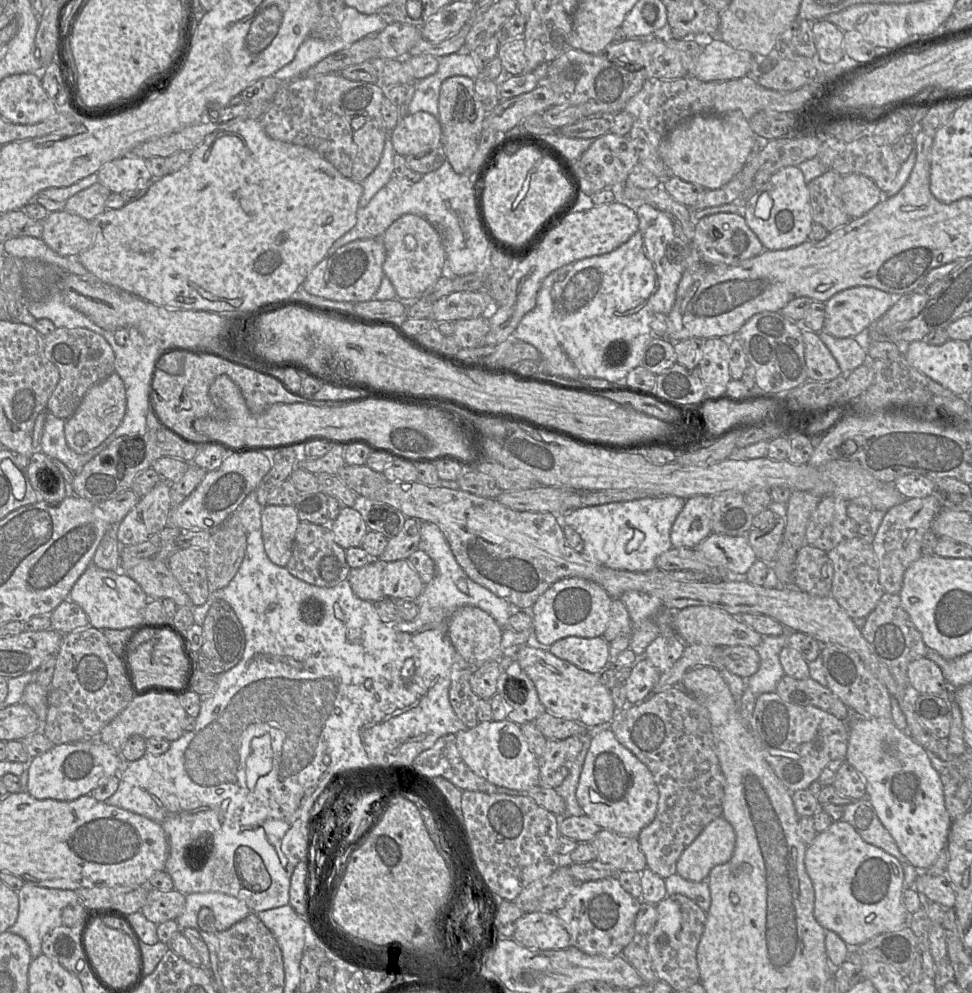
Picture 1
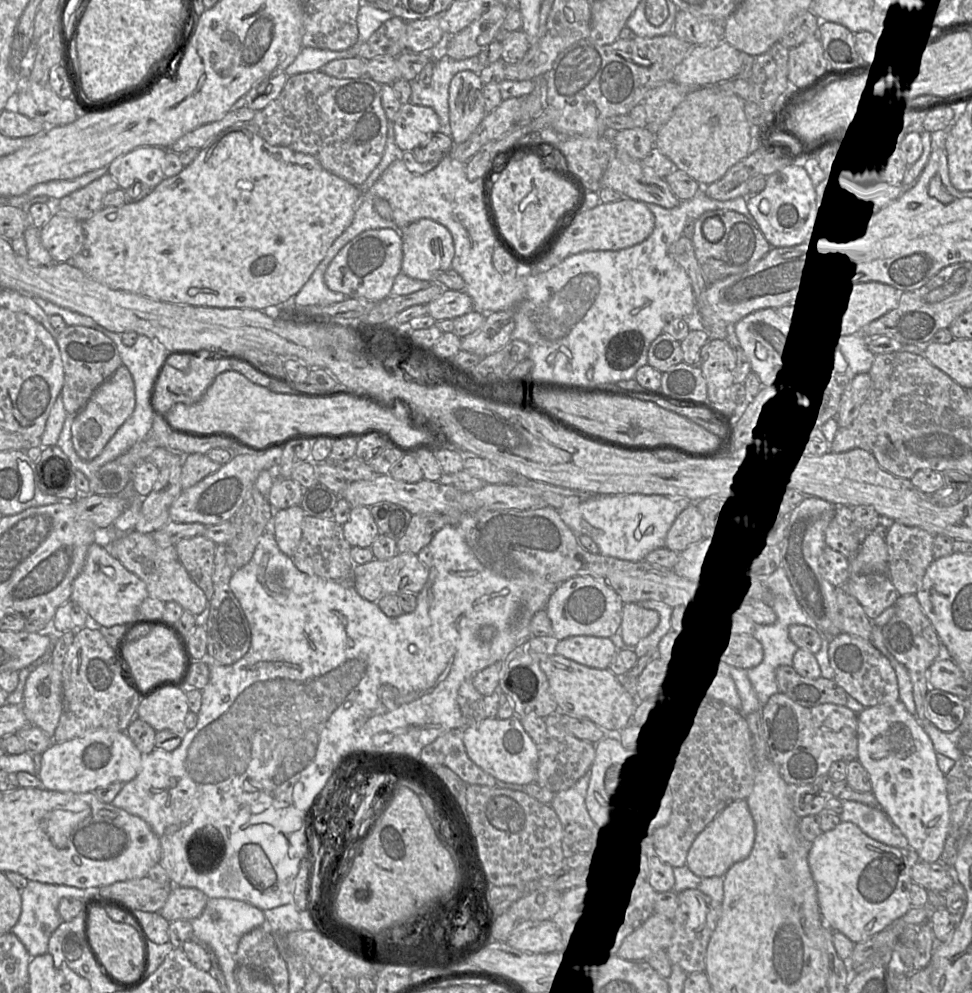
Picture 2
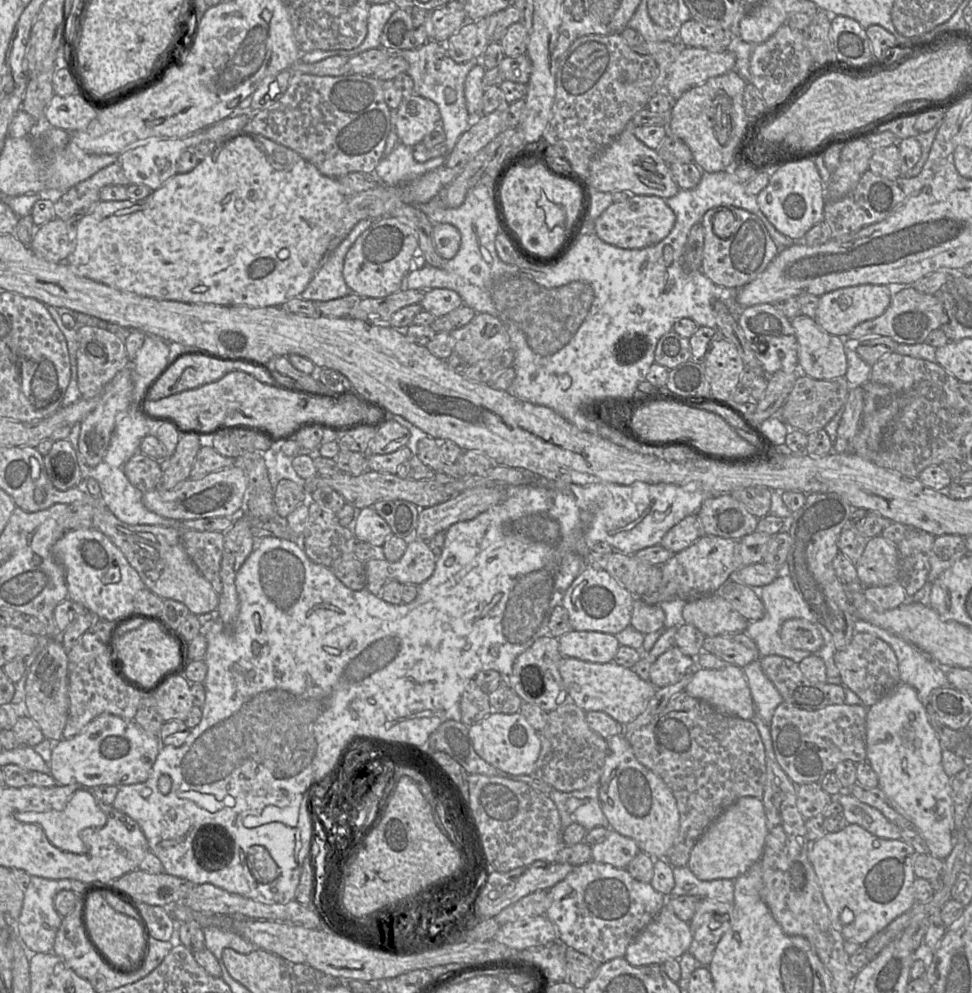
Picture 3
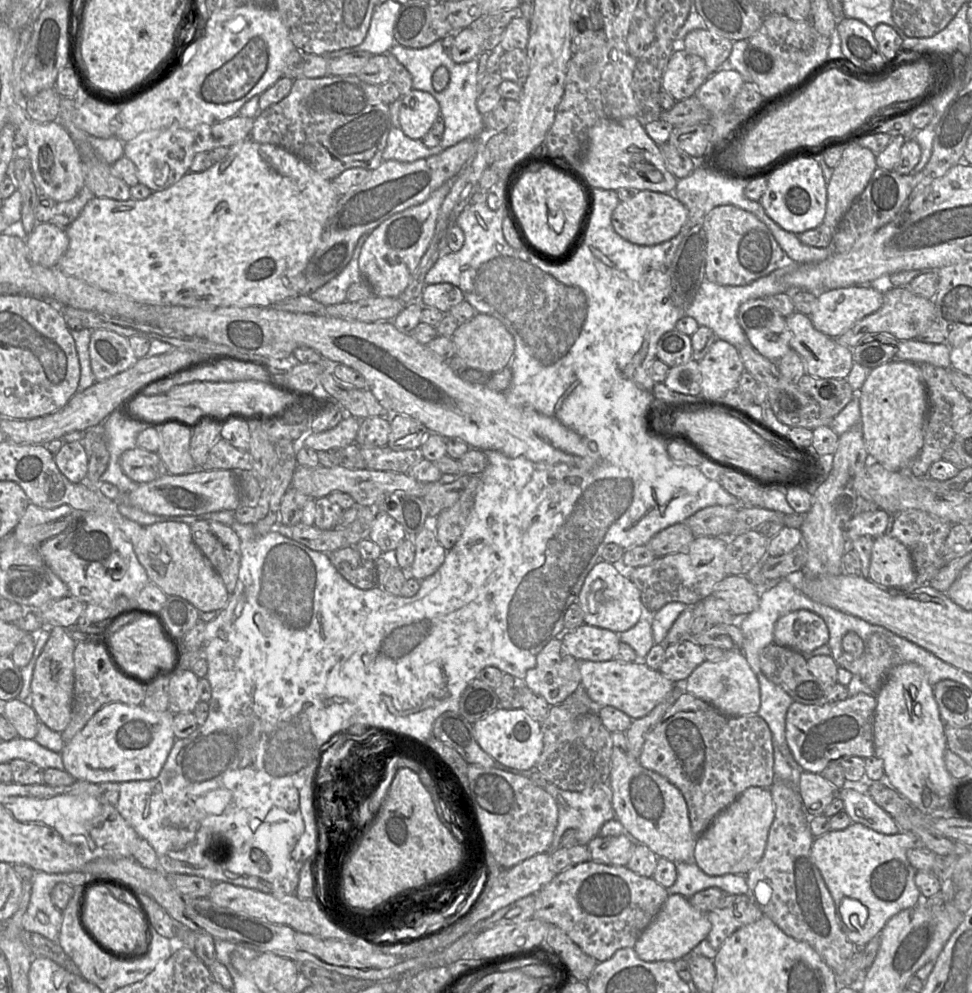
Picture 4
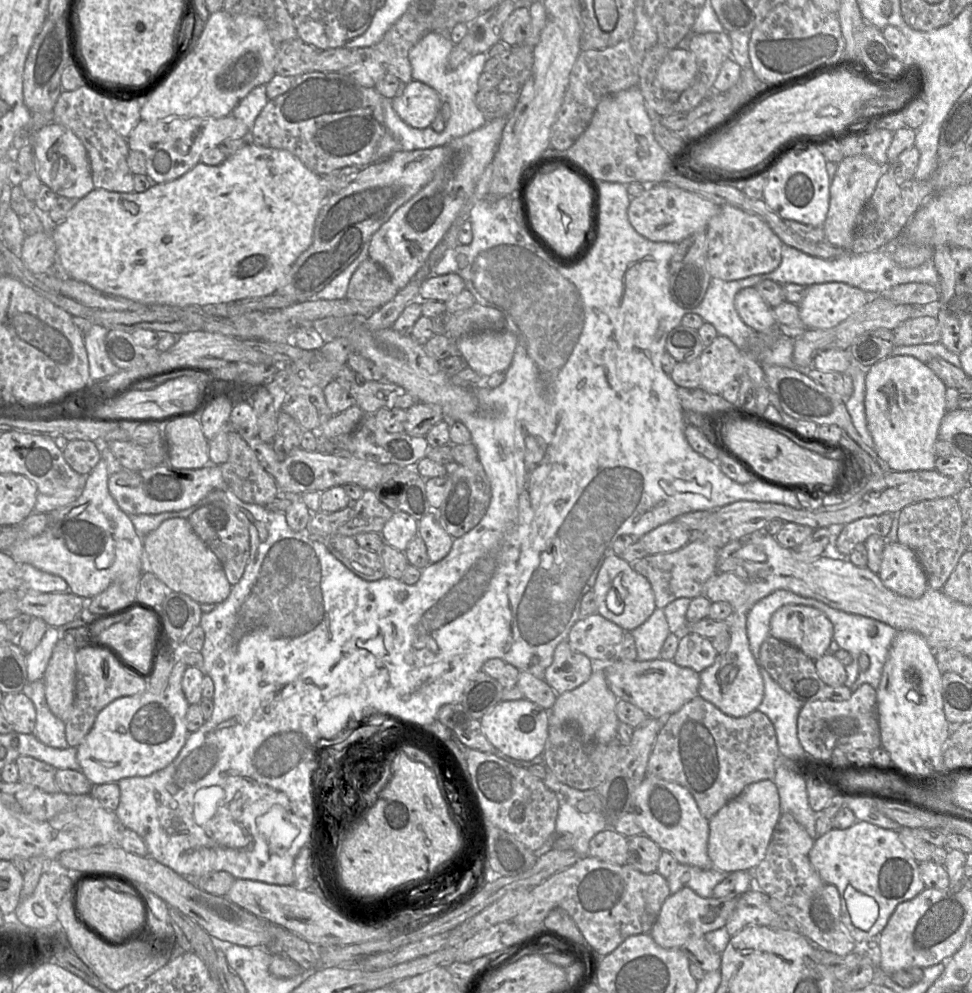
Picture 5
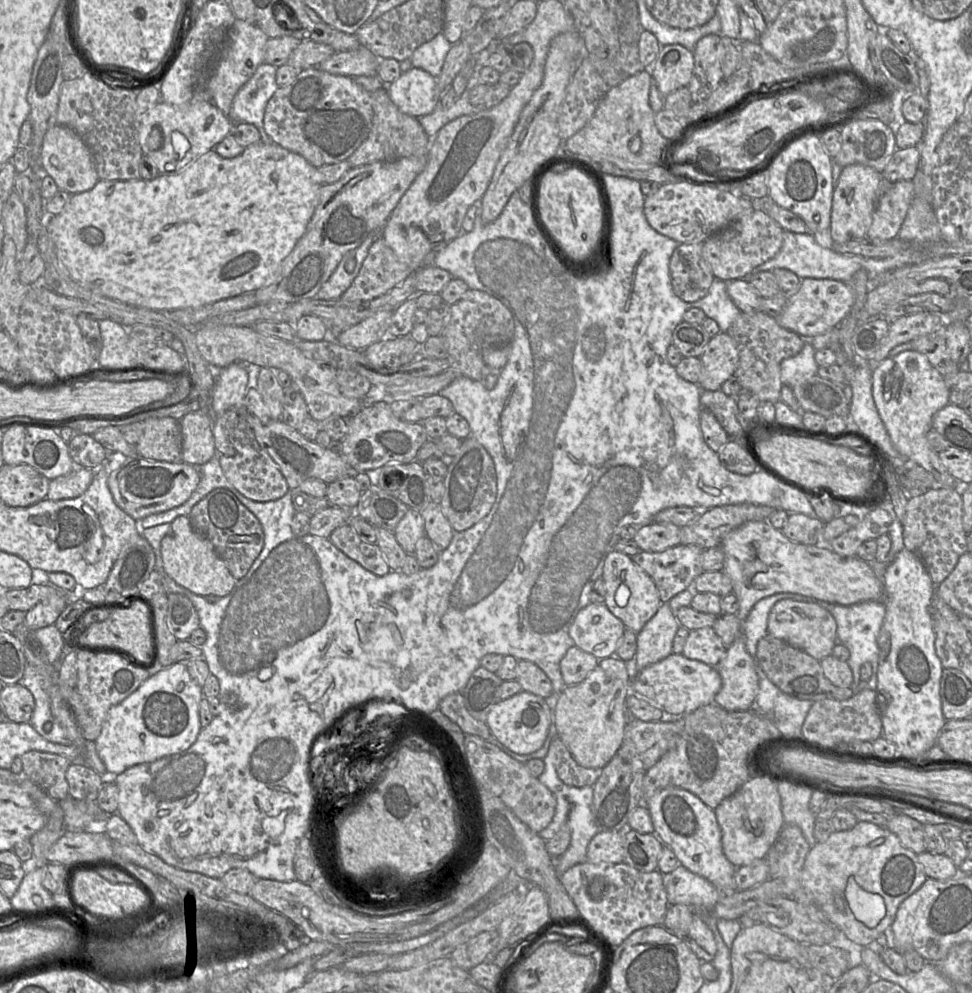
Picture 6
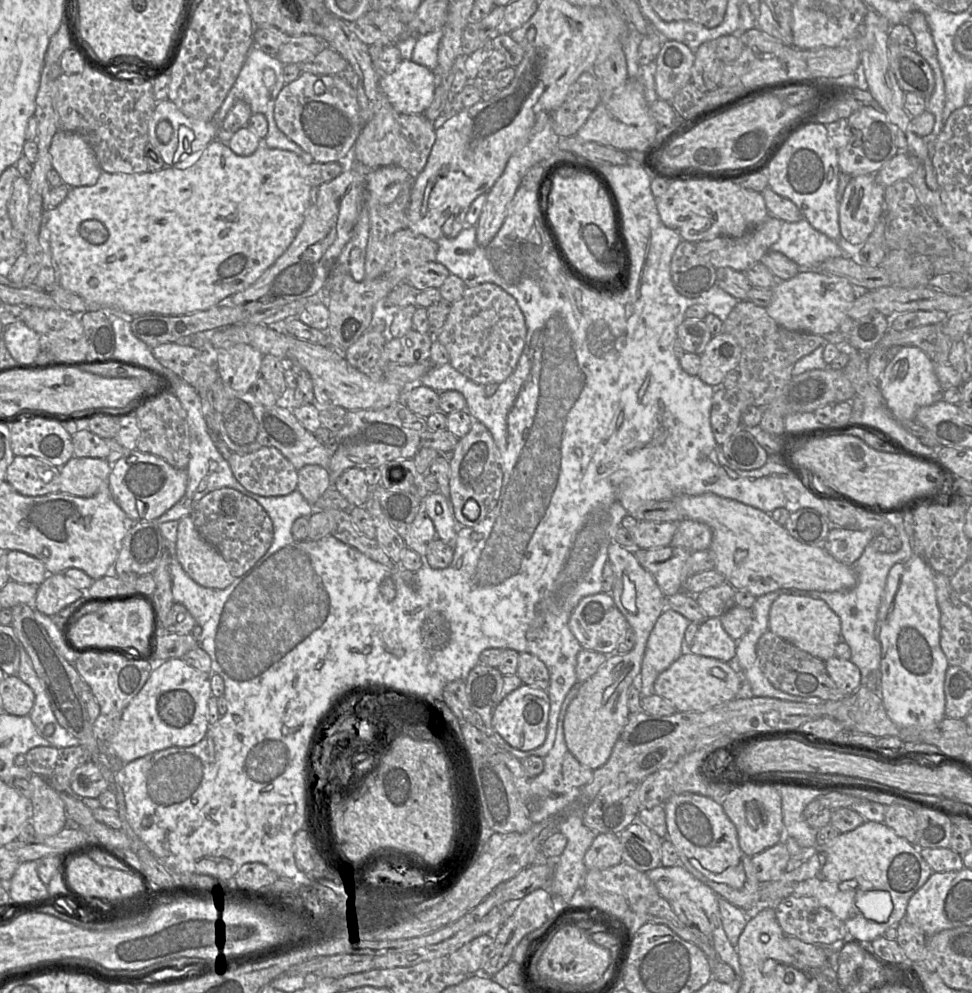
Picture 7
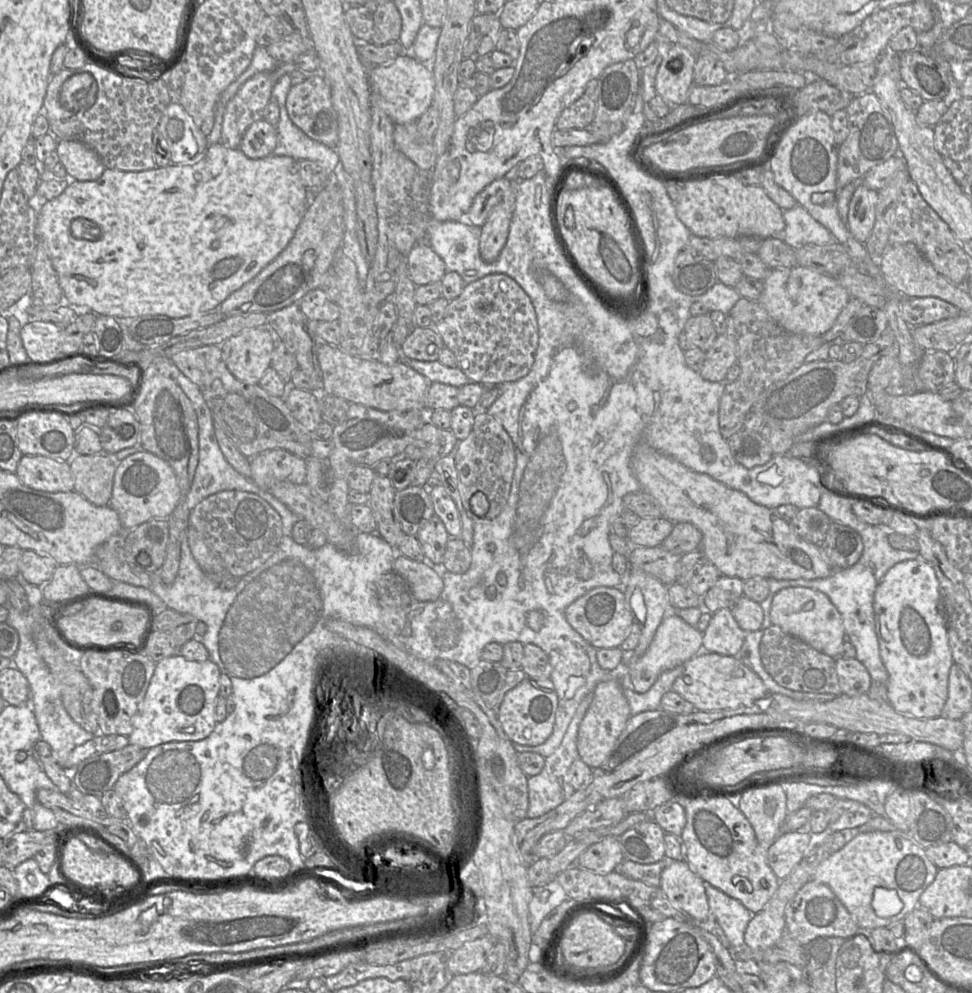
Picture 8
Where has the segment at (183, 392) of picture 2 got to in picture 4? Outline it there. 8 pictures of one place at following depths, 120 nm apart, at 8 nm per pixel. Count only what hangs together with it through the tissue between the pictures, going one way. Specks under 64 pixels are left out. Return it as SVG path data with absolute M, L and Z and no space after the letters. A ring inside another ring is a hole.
M223 360L212 366L198 368L179 374L173 378L165 379L150 386L145 390L145 393L151 395L161 394L165 393L175 385L193 381L225 382L241 380L271 382L270 376L259 366L231 360Z

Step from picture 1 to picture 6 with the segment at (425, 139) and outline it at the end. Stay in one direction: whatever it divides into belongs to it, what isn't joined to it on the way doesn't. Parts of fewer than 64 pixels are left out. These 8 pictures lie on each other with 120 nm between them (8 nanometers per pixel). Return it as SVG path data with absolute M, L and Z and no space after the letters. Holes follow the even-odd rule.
M411 67L386 87L396 107L414 118L429 115L438 106L436 78L423 69Z

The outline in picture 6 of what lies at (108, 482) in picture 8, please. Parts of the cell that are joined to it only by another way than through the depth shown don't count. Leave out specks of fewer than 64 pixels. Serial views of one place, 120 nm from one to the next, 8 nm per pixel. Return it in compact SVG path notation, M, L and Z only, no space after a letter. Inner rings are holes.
M74 466L66 475L50 480L46 499L58 501L82 495L93 479L94 470Z

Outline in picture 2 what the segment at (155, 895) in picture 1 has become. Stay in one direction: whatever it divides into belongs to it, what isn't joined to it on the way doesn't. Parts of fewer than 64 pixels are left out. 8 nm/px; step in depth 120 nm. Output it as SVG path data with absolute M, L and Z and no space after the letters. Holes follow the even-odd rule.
M174 886L159 913L168 922L193 920L202 913L208 899L196 888Z

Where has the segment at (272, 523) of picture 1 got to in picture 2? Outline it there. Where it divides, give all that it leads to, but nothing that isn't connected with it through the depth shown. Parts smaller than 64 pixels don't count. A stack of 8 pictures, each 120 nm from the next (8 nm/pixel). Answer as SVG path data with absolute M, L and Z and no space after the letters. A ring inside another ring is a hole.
M299 505L274 512L274 537L281 552L289 557L294 555L299 545L304 516Z

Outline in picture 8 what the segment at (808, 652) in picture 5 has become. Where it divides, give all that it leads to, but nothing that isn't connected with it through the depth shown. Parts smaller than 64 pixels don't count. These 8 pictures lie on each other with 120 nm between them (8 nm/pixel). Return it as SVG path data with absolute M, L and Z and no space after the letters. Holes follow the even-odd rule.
M806 587L785 588L777 592L772 600L770 619L773 625L795 636L815 650L838 658L844 643L845 629L842 616L824 593Z

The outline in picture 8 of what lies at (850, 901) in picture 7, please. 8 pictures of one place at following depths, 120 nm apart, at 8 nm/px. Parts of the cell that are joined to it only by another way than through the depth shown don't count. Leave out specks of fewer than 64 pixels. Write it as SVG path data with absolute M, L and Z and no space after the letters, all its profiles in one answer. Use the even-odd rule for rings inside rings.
M898 830L873 831L856 835L843 848L828 855L815 870L812 880L827 885L833 891L860 930L873 930L903 920L918 906L919 897L934 881L937 871L925 850L907 834ZM877 888L897 891L904 902L903 910L888 918L877 916L872 906Z

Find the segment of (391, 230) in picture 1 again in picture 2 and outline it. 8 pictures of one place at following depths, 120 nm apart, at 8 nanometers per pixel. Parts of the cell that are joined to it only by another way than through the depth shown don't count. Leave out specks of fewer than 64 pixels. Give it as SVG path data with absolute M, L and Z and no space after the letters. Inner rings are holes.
M420 219L399 231L402 236L402 273L418 280L434 281L435 273L451 268L455 247L446 227L431 219Z

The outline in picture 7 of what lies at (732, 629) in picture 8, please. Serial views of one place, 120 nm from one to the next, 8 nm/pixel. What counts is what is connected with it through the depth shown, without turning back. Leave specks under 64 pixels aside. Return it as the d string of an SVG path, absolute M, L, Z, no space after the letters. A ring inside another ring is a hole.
M708 617L695 635L690 653L729 663L734 662L737 641L724 630L718 617Z

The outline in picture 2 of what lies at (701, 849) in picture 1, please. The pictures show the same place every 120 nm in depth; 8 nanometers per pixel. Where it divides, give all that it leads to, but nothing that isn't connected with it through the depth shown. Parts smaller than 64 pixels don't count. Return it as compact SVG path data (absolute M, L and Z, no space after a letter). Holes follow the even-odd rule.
M738 800L723 809L692 843L685 866L701 878L723 877L735 863L748 857L755 840L755 823L746 800Z

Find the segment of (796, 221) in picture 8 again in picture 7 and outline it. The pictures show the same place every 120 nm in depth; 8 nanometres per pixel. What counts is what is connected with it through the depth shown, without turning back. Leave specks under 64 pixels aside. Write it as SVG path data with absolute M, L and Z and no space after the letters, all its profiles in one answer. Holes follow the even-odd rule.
M805 218L798 222L782 222L779 238L770 247L770 250L784 254L801 269L819 269L820 264L828 258L849 258L836 242L813 228Z

